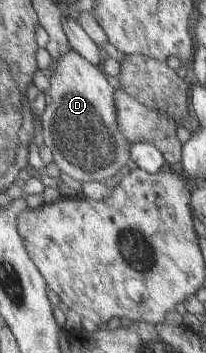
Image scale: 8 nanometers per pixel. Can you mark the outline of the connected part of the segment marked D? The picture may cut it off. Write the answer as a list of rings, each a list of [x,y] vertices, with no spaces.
[[[69,49],[52,65],[53,79],[48,94],[52,98],[43,116],[45,138],[63,175],[82,184],[111,180],[132,158],[132,144],[119,128],[116,90],[107,76],[79,52]]]

